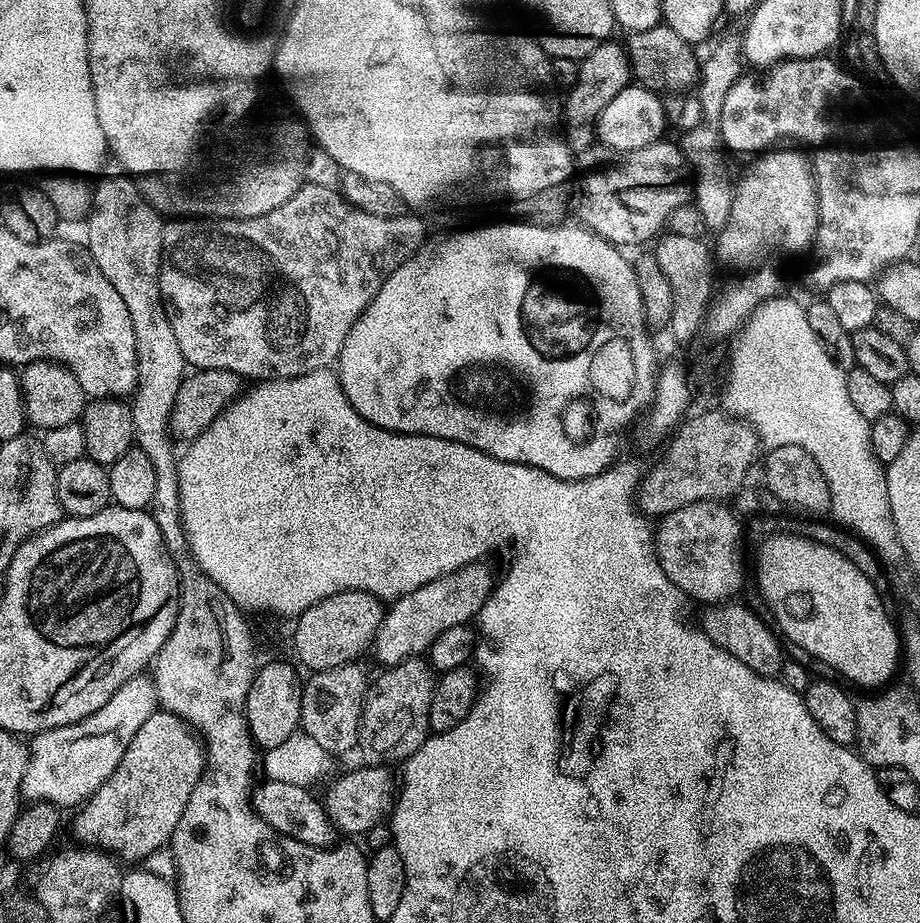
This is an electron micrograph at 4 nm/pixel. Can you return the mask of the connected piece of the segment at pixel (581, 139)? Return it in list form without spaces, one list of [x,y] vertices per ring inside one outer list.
[[[616,42],[600,44],[585,60],[579,61],[580,69],[576,75],[576,83],[567,89],[562,100],[562,135],[568,141],[573,153],[582,154],[593,147],[596,140],[596,119],[610,106],[610,101],[622,89],[629,87],[632,80],[632,67],[628,65],[625,49]]]

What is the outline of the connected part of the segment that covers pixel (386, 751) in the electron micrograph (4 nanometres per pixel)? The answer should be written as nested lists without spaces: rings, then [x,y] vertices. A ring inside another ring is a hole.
[[[413,658],[385,667],[380,677],[371,681],[360,719],[359,751],[368,755],[372,766],[392,766],[395,760],[412,756],[428,739],[434,672],[427,659]]]

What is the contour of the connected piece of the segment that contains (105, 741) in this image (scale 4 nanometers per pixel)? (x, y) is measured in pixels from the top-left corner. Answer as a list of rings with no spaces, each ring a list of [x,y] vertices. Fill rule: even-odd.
[[[141,674],[125,681],[117,692],[94,714],[77,724],[67,724],[61,728],[51,728],[45,732],[37,732],[31,737],[28,748],[28,762],[21,781],[21,795],[30,802],[44,800],[47,804],[54,804],[61,810],[75,809],[87,802],[98,789],[114,774],[118,762],[122,762],[122,754],[126,754],[126,746],[138,734],[138,726],[150,718],[152,712],[157,711],[156,687],[151,675]]]

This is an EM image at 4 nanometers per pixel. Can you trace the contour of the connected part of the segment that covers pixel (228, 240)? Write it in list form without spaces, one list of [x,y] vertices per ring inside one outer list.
[[[305,183],[296,191],[294,198],[290,198],[286,202],[282,202],[282,206],[278,206],[278,210],[270,210],[270,214],[258,214],[254,218],[246,218],[245,220],[234,220],[231,218],[176,218],[173,222],[165,223],[164,225],[164,249],[162,250],[162,258],[160,259],[160,293],[164,295],[164,303],[168,309],[168,321],[171,324],[171,329],[174,330],[174,336],[178,341],[179,349],[182,350],[185,361],[195,369],[204,371],[206,369],[226,369],[231,372],[238,373],[241,377],[248,378],[253,376],[253,381],[263,382],[266,380],[289,380],[292,376],[301,376],[307,372],[313,372],[319,368],[327,368],[335,365],[340,358],[340,351],[346,342],[346,338],[350,334],[350,330],[358,318],[366,310],[366,306],[370,306],[370,302],[378,294],[378,290],[386,282],[386,278],[390,278],[390,274],[394,270],[398,270],[398,266],[402,266],[402,262],[406,262],[414,253],[421,248],[429,239],[430,231],[419,220],[419,215],[405,214],[403,216],[379,216],[378,214],[370,214],[366,210],[356,208],[348,200],[344,199],[343,192],[335,188],[327,188],[326,186],[314,186],[313,184]]]

